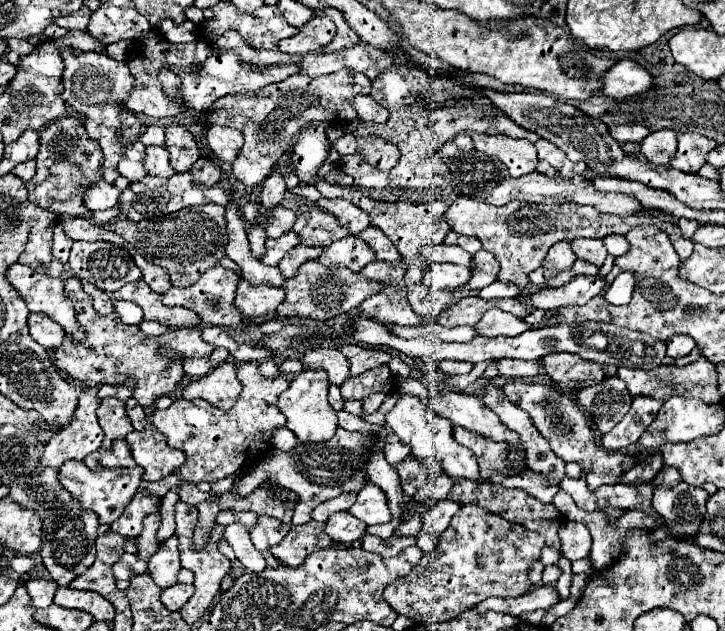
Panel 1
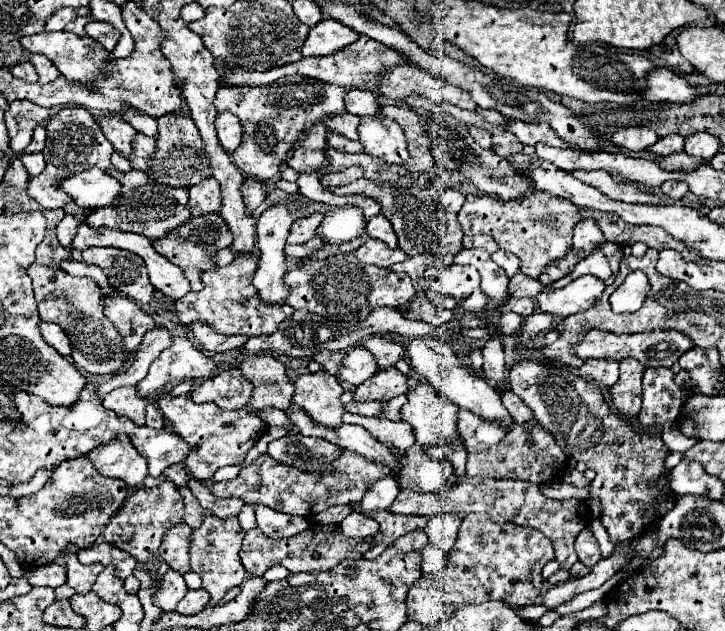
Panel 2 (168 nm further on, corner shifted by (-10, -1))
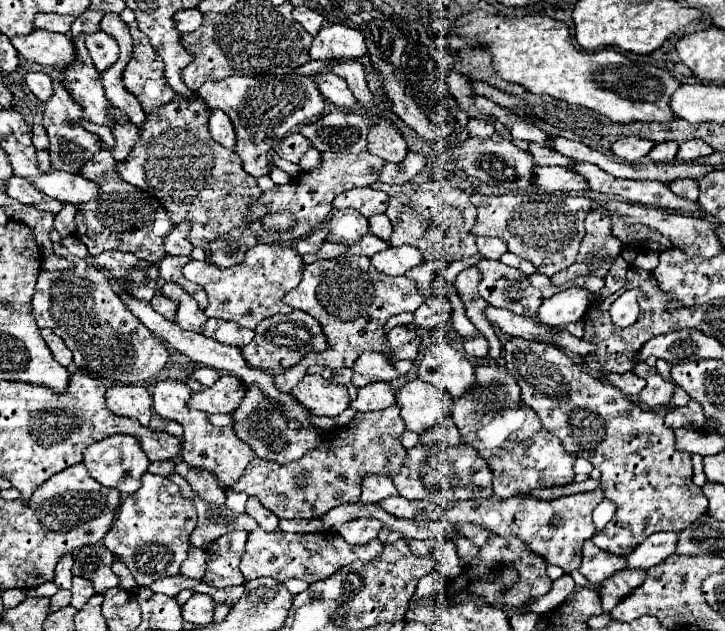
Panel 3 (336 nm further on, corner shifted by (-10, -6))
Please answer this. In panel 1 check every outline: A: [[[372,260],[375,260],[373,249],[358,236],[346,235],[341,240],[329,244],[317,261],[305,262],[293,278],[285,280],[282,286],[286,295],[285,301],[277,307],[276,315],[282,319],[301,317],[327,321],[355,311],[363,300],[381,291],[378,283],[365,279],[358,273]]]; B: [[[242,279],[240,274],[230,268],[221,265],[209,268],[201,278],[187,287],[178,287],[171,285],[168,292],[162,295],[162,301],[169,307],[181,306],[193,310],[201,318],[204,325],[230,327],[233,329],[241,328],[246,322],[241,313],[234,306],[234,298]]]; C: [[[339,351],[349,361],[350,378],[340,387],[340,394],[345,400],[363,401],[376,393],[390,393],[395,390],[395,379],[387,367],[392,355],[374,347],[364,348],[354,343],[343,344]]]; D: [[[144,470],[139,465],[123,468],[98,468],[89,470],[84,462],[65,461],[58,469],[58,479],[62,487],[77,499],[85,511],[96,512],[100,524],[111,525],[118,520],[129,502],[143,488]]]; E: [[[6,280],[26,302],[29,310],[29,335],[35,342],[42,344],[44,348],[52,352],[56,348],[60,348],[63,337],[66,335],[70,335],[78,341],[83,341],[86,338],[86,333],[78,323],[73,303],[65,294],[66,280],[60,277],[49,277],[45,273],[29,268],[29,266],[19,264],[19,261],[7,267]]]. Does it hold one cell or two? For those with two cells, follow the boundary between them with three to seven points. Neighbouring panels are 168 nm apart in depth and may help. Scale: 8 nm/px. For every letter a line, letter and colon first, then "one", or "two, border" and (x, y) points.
A: two, border (316, 262), (328, 266), (341, 264), (357, 272)
B: one
C: two, border (386, 365), (372, 367), (350, 377)
D: one
E: two, border (29, 313), (41, 312), (45, 314), (56, 321), (66, 334)

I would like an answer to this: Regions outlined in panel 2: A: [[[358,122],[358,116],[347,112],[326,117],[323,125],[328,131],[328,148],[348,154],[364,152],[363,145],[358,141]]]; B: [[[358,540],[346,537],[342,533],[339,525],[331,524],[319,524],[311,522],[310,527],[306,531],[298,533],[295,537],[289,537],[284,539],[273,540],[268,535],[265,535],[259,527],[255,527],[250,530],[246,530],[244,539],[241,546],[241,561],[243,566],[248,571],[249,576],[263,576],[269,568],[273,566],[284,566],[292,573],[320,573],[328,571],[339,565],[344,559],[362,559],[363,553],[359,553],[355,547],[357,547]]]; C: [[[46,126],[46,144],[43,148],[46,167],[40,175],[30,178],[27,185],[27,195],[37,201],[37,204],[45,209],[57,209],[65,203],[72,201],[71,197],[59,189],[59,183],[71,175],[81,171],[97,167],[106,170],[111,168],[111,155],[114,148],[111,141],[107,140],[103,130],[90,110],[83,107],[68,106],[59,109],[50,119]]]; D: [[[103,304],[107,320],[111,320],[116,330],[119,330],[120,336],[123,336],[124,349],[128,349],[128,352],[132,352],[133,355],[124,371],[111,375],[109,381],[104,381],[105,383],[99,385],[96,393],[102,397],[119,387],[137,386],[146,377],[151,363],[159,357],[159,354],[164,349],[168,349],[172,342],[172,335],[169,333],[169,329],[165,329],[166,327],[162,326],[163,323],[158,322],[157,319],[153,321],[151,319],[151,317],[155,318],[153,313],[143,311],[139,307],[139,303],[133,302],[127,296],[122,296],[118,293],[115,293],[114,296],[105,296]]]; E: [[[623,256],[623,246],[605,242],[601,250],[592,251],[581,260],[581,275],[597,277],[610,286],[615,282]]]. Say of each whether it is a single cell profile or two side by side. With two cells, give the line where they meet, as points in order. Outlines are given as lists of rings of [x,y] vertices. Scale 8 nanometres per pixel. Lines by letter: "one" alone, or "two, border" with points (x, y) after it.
A: two, border (328, 132), (338, 132), (347, 139), (357, 141)
B: one
C: one
D: two, border (158, 322), (142, 337), (133, 353)
E: two, border (602, 250), (611, 272), (606, 282)

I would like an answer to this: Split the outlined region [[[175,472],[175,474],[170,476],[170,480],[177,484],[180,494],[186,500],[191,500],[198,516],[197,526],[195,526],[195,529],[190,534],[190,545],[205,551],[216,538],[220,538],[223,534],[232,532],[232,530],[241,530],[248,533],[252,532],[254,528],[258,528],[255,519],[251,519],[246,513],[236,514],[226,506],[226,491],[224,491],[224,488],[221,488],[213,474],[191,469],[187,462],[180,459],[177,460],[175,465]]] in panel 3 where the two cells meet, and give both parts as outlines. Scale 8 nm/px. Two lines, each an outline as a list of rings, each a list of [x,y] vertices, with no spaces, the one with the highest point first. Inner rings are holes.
[[[177,460],[175,472],[179,474],[191,486],[196,497],[208,503],[208,505],[226,505],[226,491],[221,488],[217,478],[213,474],[202,470],[191,469],[191,466],[182,460]]]
[[[179,474],[171,475],[170,480],[177,484],[180,494],[186,500],[191,500],[198,516],[197,526],[190,534],[190,545],[205,551],[216,538],[232,532],[232,530],[248,533],[252,532],[254,528],[258,528],[256,520],[251,519],[246,513],[236,514],[226,505],[208,505],[207,502],[200,500],[199,497],[196,497],[188,482]]]

